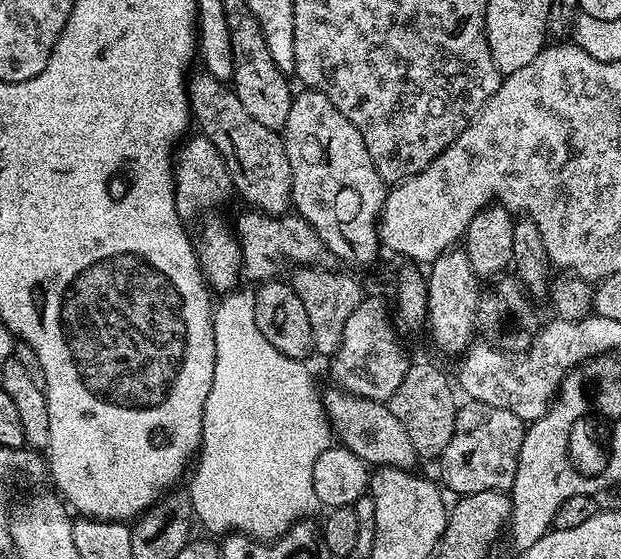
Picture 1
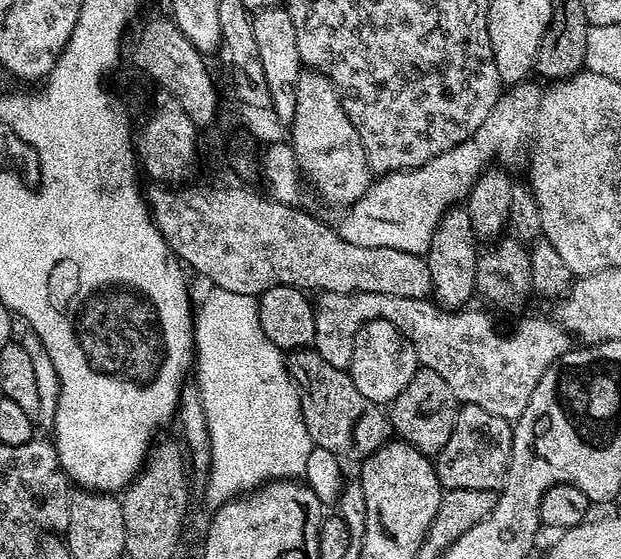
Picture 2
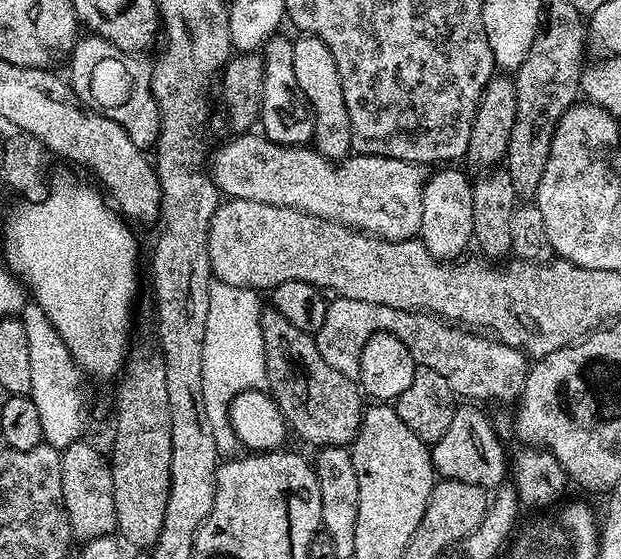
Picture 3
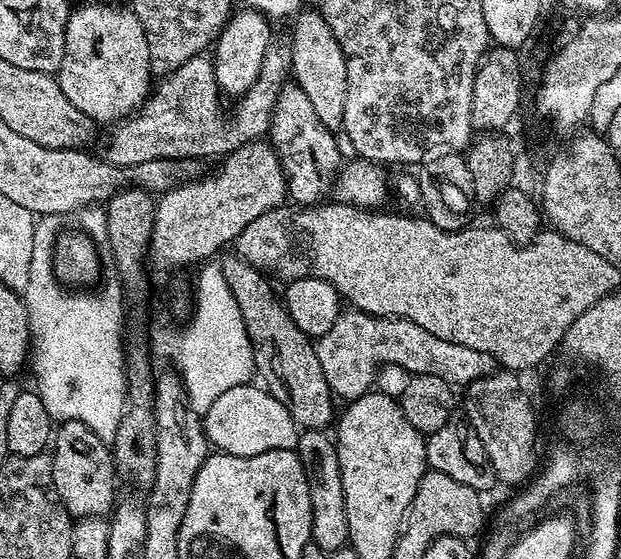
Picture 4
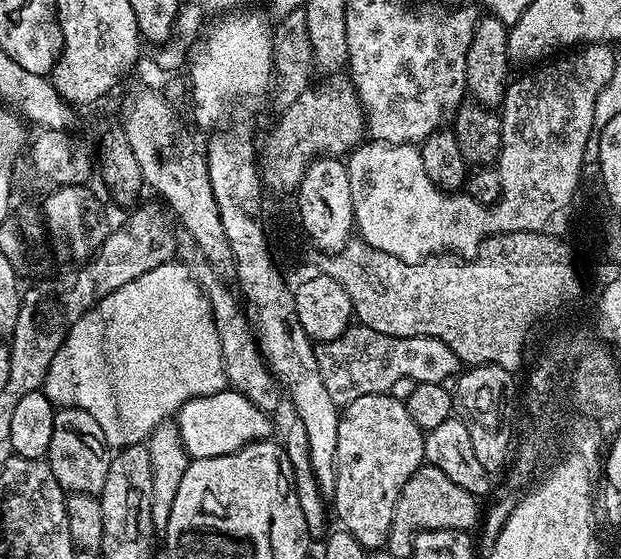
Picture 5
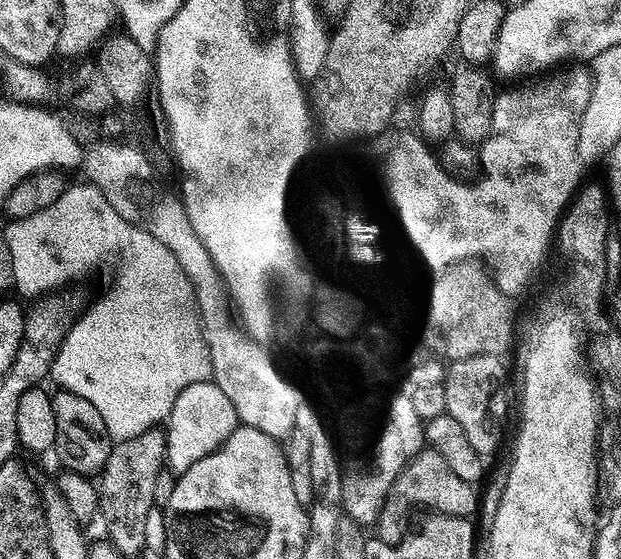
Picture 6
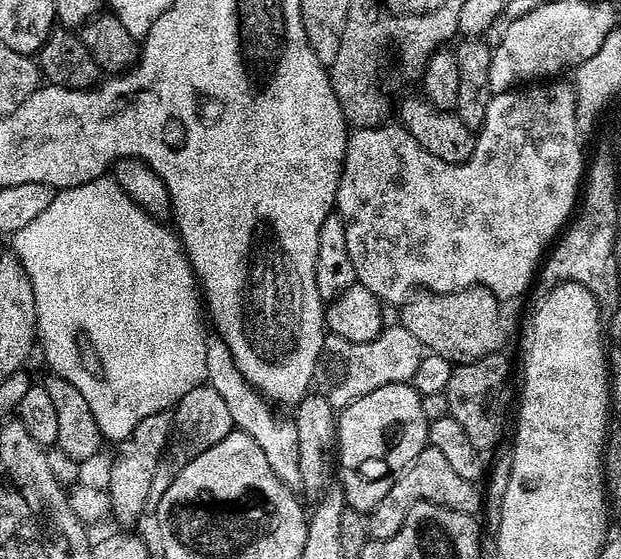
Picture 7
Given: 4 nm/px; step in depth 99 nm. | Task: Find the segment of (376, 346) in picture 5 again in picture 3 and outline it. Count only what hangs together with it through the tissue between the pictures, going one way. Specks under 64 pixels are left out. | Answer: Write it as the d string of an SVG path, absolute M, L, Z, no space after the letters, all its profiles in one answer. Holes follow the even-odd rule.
M336 296L329 299L326 319L322 321L322 326L314 335L318 354L322 354L322 358L326 358L326 363L334 366L334 370L338 370L338 374L346 374L346 378L359 381L359 360L362 358L363 348L366 346L367 340L376 332L388 332L397 336L409 348L410 354L419 367L438 370L438 374L442 374L442 378L446 378L446 382L450 382L457 397L468 402L515 401L519 397L520 391L523 390L528 377L530 360L519 348L506 346L501 340L497 340L491 335L481 334L479 331L469 330L463 326L453 326L449 321L442 320L438 316L398 310L394 306L378 306L374 302L358 302L358 298Z

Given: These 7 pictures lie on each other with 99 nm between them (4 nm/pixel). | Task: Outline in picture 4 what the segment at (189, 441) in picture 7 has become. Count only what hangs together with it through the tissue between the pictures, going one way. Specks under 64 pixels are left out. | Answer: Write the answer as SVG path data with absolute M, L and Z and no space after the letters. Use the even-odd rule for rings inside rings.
M249 382L231 387L203 415L209 443L218 446L221 453L236 457L254 457L266 450L295 449L300 432L285 404L269 394L266 388L254 385Z

